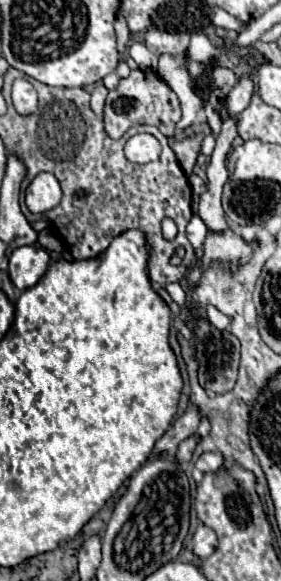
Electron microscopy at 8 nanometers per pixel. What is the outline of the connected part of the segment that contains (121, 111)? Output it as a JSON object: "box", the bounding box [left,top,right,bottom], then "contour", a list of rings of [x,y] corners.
{"box":[104,69,180,139],"contour":[[[132,69],[128,77],[120,79],[118,87],[108,93],[104,107],[104,129],[112,139],[120,139],[124,131],[132,125],[156,125],[166,137],[176,133],[176,123],[180,121],[180,103],[176,93],[160,79],[152,69]]]}

